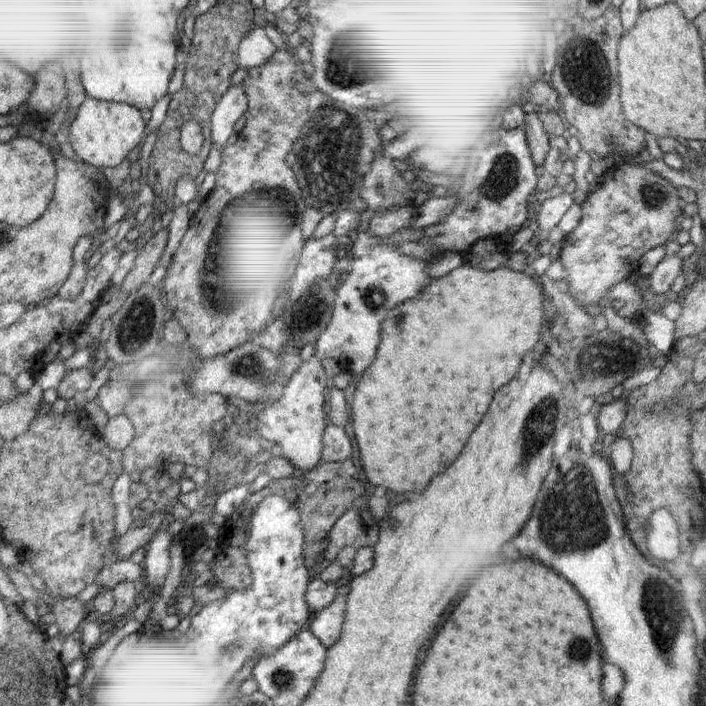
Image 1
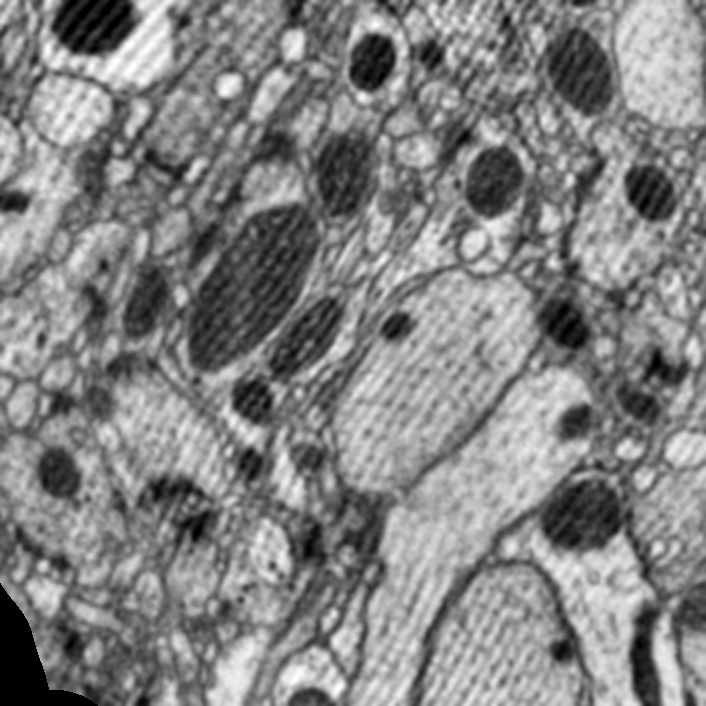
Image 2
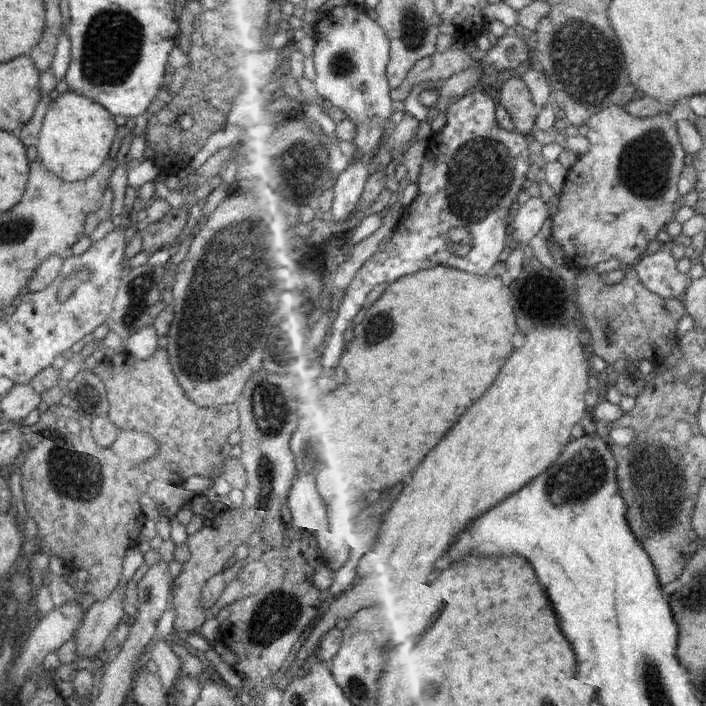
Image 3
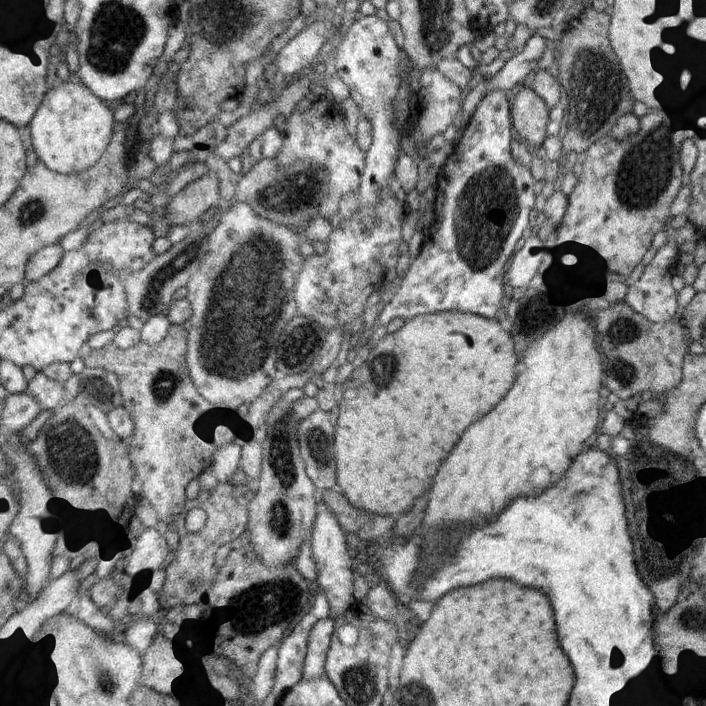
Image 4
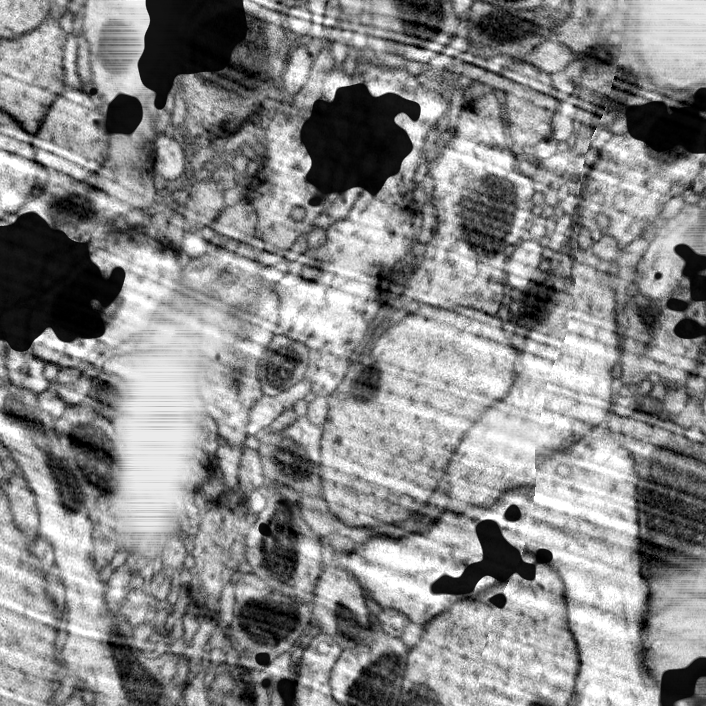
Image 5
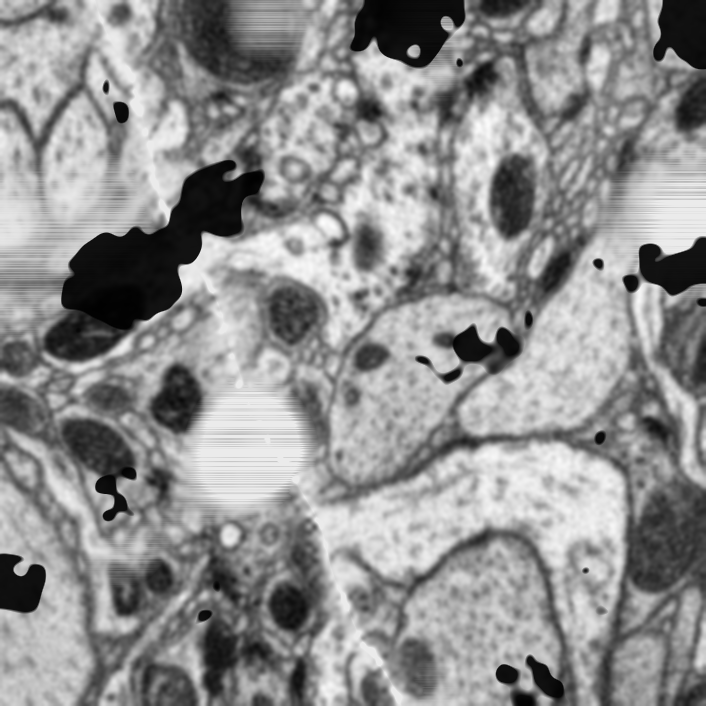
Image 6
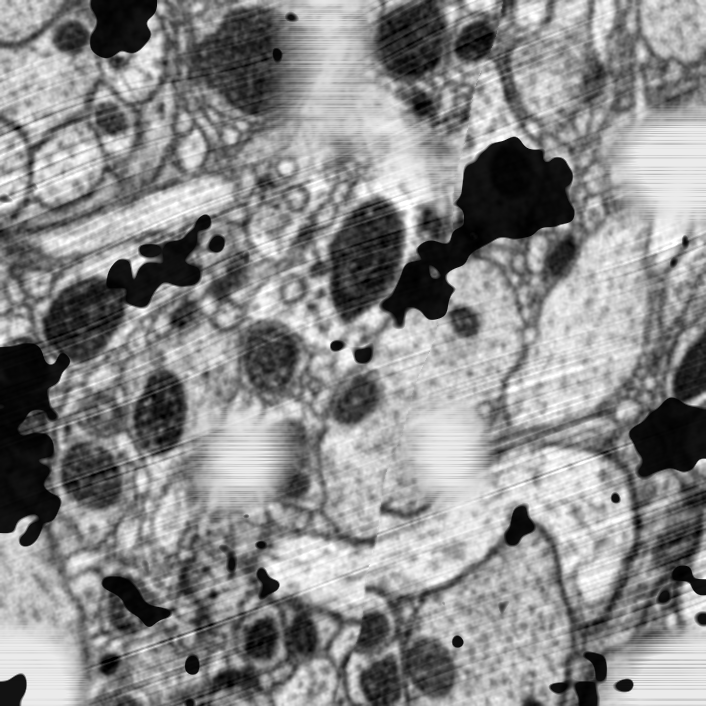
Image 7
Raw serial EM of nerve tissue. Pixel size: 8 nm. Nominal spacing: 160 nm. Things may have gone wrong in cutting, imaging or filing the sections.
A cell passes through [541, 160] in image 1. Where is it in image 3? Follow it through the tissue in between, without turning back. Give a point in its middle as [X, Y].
[518, 100]

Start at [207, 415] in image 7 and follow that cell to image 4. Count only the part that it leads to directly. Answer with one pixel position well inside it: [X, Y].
[178, 430]

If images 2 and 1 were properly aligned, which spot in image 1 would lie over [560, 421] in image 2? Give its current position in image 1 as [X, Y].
[547, 403]

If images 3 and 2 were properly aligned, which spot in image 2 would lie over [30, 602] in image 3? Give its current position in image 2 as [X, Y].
[41, 591]

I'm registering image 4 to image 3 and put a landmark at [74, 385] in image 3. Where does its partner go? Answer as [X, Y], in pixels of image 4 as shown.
[86, 378]

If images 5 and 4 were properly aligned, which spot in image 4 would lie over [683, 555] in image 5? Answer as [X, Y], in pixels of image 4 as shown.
[670, 568]

